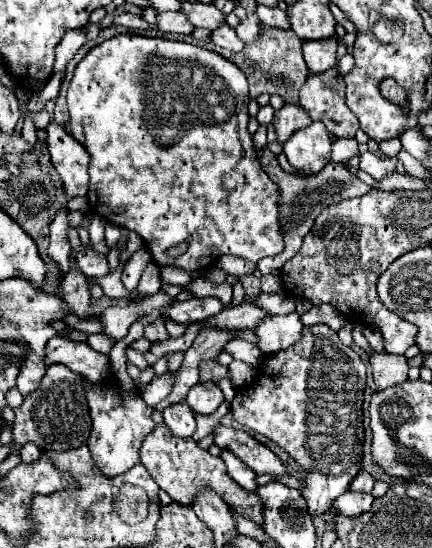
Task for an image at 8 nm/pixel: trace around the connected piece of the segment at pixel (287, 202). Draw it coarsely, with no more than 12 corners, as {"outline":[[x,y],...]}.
{"outline":[[264,147],[258,161],[280,189],[286,249],[258,263],[262,275],[300,251],[326,205],[370,191],[340,163],[320,175],[284,173]]}

